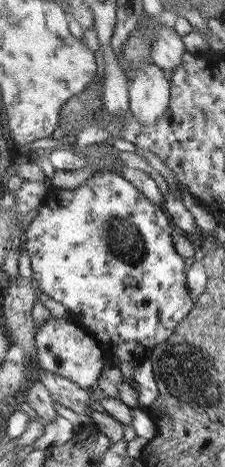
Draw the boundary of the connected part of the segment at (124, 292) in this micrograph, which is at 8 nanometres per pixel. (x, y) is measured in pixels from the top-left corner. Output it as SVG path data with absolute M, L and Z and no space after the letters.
M116 170L98 172L96 177L88 180L82 187L74 190L64 190L55 188L47 199L46 205L37 214L31 217L31 225L25 232L27 242L27 253L32 259L33 277L39 289L63 303L80 325L86 328L100 343L110 357L111 365L119 364L121 361L133 363L136 367L145 358L149 357L154 349L166 343L188 313L195 307L195 301L190 296L188 285L186 285L186 275L184 275L184 255L180 255L180 247L174 245L172 233L178 230L166 208L156 205L140 190L134 183L124 178Z

